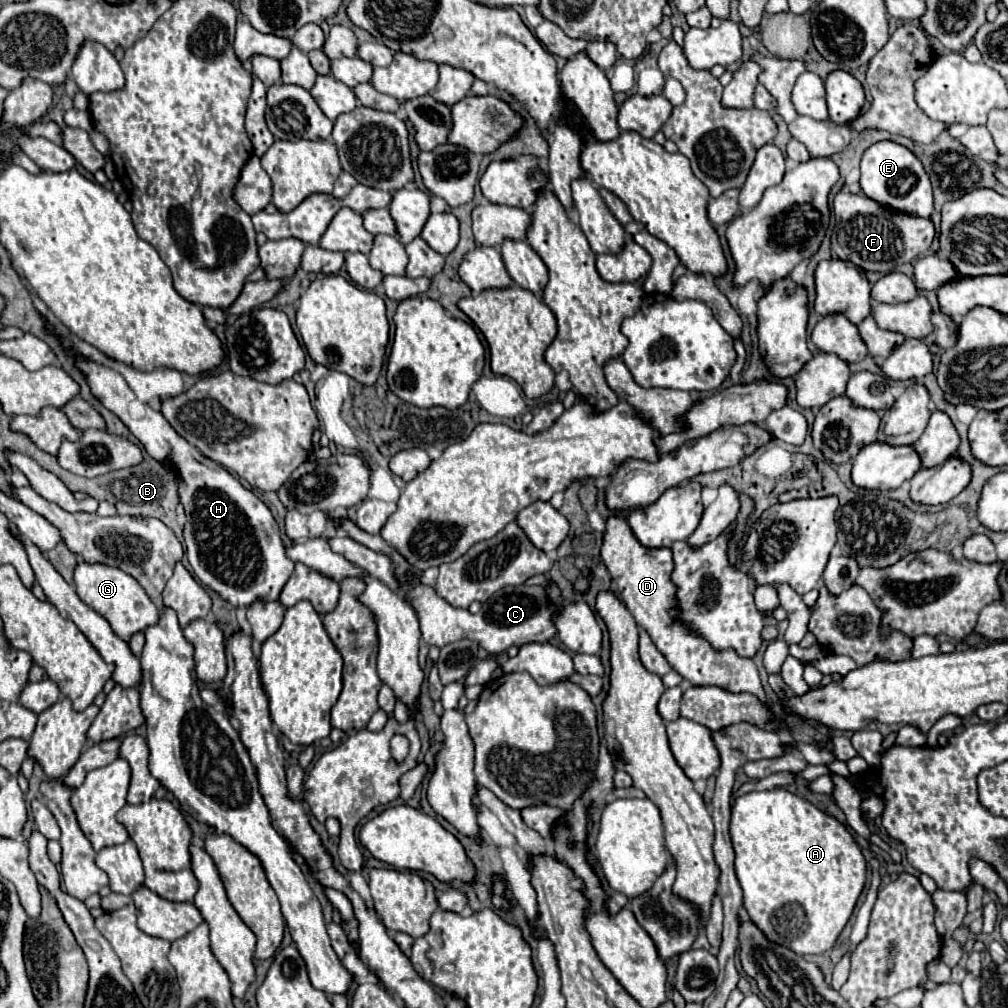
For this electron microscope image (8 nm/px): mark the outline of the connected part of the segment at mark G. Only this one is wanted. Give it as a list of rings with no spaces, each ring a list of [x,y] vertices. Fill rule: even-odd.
[[[77,561],[73,571],[73,581],[81,601],[87,603],[91,609],[95,609],[101,617],[105,617],[115,635],[121,637],[123,641],[129,641],[133,633],[143,631],[149,625],[157,623],[157,607],[153,605],[153,601],[147,597],[141,585],[119,567],[111,567],[105,563]]]

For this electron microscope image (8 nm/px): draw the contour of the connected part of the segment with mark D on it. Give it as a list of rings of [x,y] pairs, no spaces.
[[[613,515],[607,519],[607,531],[601,547],[601,559],[607,565],[629,613],[637,621],[641,629],[645,629],[657,649],[665,655],[669,665],[693,687],[721,687],[729,693],[751,693],[763,705],[769,705],[769,699],[763,691],[757,667],[753,659],[737,655],[735,649],[713,649],[711,643],[687,627],[679,615],[679,601],[677,601],[677,587],[671,581],[673,573],[673,555],[671,549],[645,549],[633,531],[629,529],[625,517]]]

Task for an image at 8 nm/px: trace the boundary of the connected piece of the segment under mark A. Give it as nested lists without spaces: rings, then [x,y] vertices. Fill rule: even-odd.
[[[787,789],[749,791],[731,803],[731,841],[735,849],[735,873],[743,889],[743,905],[751,921],[769,937],[795,951],[815,955],[829,951],[865,887],[867,861],[851,833],[833,817]]]

